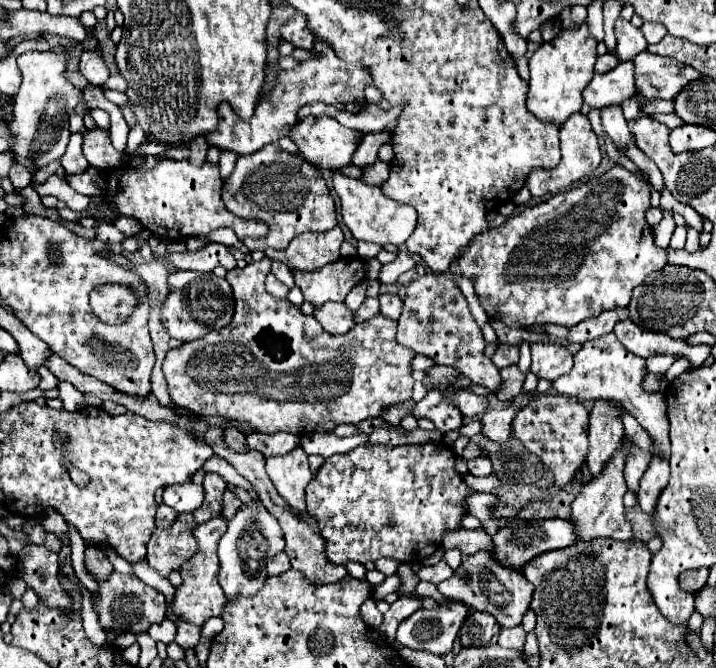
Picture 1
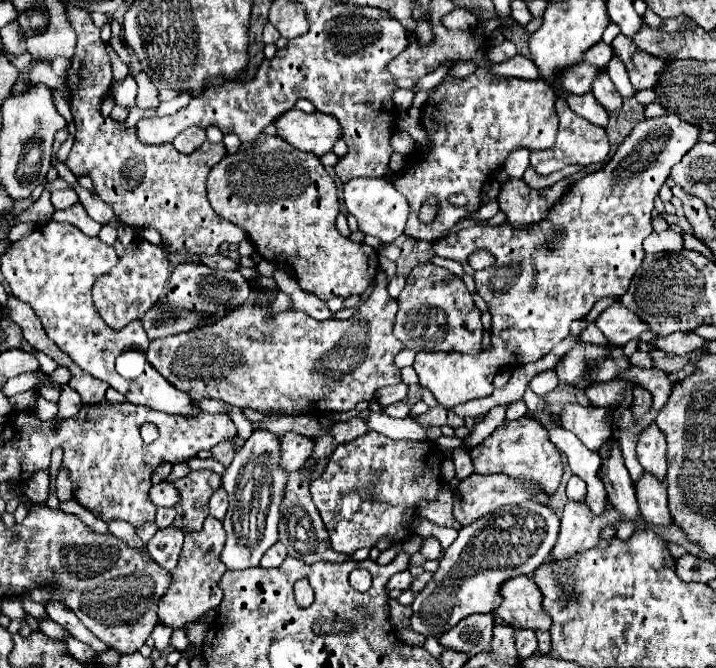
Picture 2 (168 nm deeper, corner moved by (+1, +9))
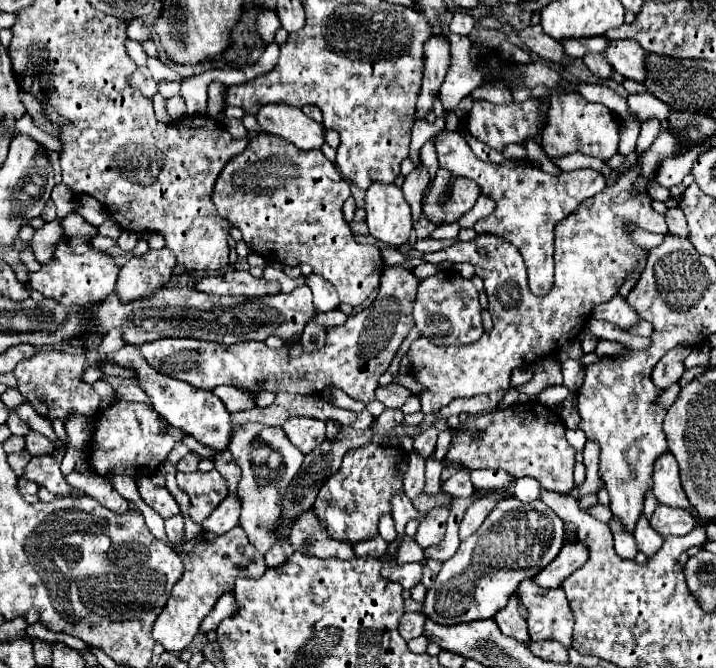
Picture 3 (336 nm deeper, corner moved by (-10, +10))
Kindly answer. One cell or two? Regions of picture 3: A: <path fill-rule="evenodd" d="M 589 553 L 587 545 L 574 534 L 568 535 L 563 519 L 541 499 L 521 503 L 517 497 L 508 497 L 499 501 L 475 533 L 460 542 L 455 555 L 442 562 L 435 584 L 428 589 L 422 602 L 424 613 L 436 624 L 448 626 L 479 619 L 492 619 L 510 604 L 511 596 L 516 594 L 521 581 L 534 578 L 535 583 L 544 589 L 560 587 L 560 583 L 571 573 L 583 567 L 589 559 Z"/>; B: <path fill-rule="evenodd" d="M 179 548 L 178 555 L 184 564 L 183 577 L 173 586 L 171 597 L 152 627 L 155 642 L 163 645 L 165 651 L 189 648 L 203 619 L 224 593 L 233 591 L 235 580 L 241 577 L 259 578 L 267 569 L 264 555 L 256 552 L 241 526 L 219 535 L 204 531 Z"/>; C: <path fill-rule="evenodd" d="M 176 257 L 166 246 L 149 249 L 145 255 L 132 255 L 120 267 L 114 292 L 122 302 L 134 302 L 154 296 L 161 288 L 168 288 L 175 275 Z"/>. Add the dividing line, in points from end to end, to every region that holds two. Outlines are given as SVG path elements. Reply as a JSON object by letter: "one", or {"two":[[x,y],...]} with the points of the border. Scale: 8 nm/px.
{"A":{"two":[[567,534],[557,555],[534,578]]},"B":"one","C":"one"}

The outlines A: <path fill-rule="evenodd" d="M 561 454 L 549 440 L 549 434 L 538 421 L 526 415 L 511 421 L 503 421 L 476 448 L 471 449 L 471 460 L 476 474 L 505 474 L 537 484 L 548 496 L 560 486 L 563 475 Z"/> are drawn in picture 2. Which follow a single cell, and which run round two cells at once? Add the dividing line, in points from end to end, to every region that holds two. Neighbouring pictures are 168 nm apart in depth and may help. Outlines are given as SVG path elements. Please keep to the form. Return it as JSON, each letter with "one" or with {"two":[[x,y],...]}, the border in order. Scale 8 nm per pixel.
{"A":"one"}

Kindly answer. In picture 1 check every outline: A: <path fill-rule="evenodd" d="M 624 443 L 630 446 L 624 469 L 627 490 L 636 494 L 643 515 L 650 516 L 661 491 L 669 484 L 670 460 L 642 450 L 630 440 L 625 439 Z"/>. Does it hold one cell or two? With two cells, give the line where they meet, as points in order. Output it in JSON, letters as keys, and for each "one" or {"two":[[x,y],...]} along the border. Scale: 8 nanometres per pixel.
{"A":{"two":[[652,454],[648,466],[639,479],[636,494]]}}

